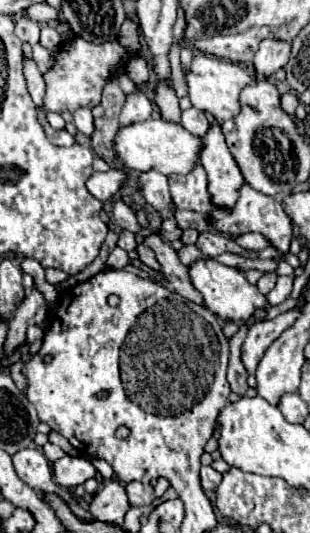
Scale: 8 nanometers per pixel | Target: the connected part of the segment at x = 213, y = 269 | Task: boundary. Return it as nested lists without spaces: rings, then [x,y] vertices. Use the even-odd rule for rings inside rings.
[[[198,259],[198,261],[194,261],[192,265],[188,265],[188,275],[190,275],[192,285],[202,293],[204,305],[224,321],[234,321],[234,323],[240,323],[240,319],[248,321],[248,319],[252,319],[256,307],[258,309],[268,307],[266,297],[254,285],[250,285],[238,269],[222,265],[216,259]]]

